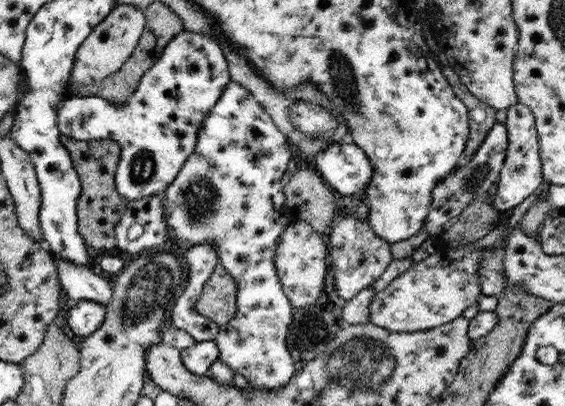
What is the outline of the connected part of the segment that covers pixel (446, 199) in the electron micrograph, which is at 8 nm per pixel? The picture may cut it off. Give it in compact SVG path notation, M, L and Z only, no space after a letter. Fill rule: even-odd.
M496 123L479 146L473 158L459 165L454 172L447 174L432 191L433 201L430 212L427 214L423 231L429 232L433 237L443 233L443 225L461 215L466 207L476 199L483 197L487 191L497 184L505 162L506 149L509 145L508 131L504 123Z

